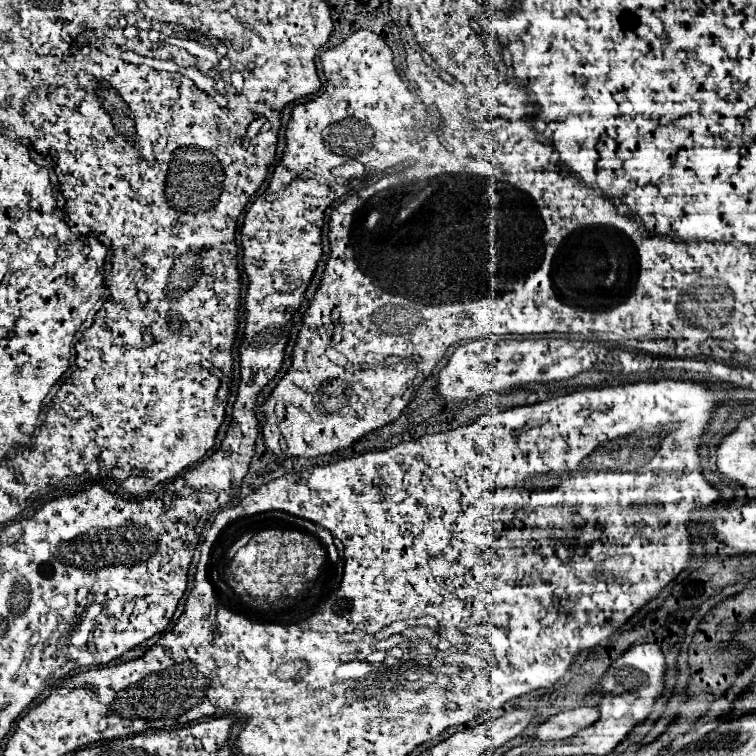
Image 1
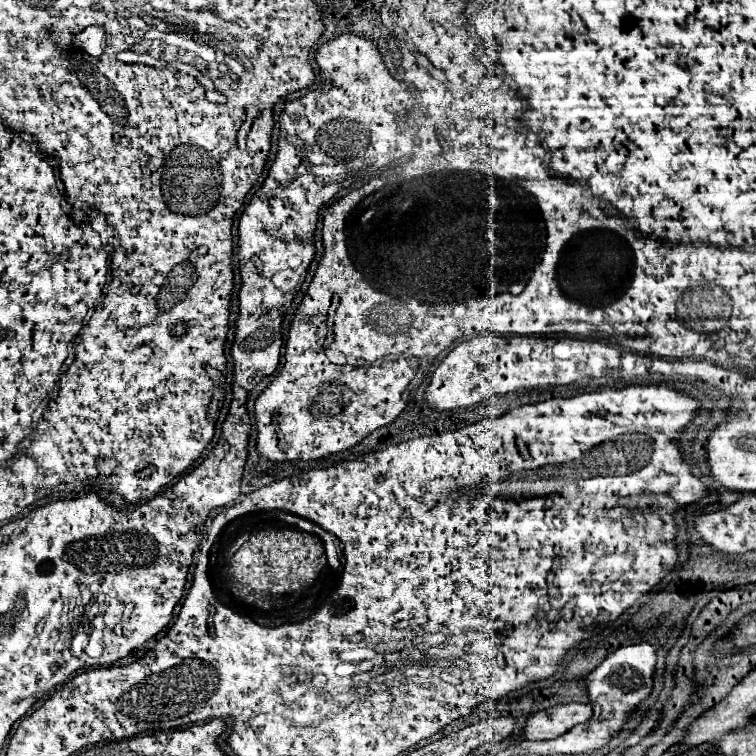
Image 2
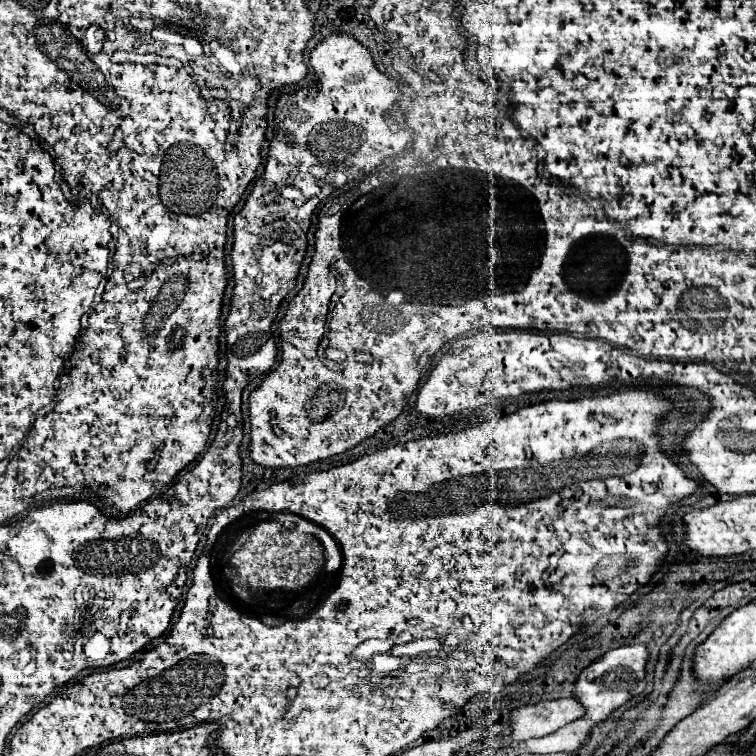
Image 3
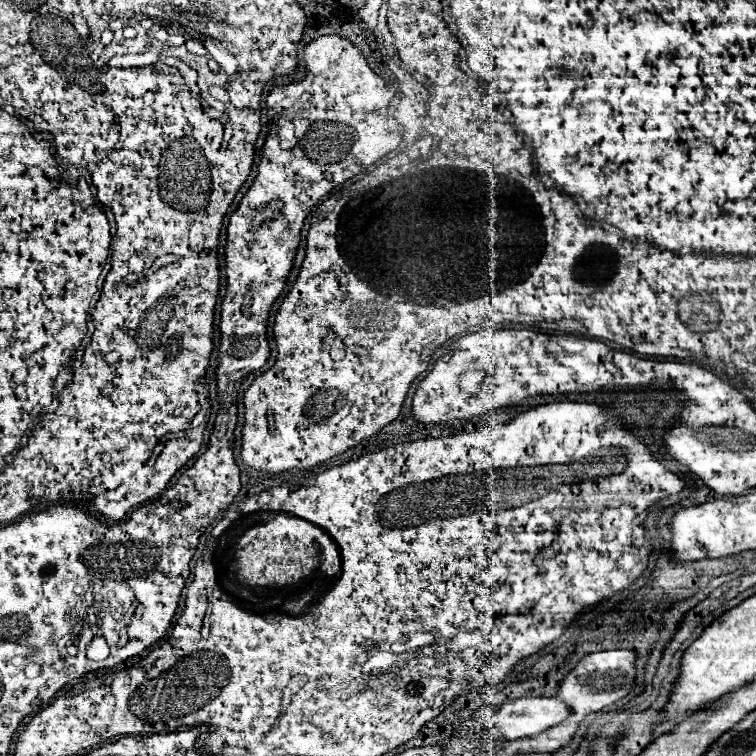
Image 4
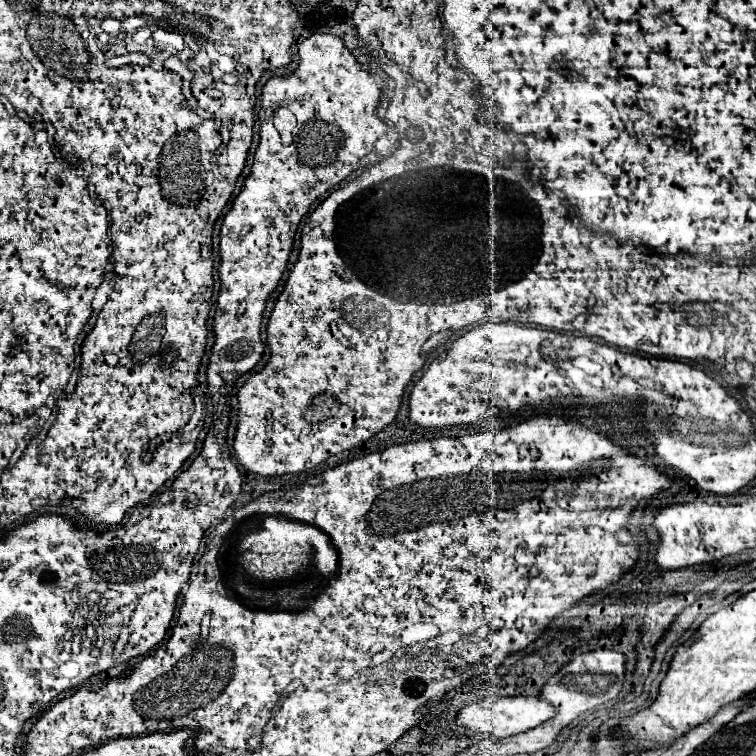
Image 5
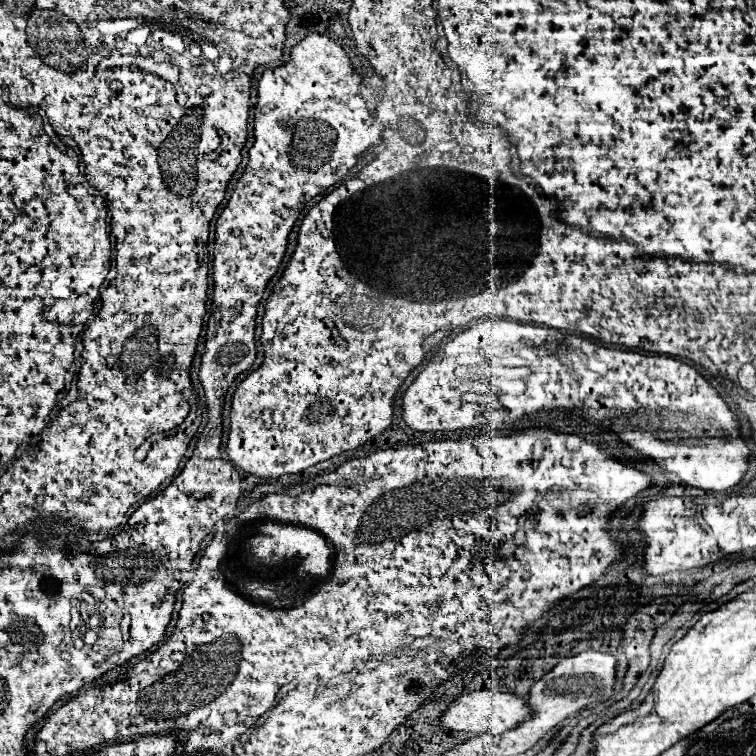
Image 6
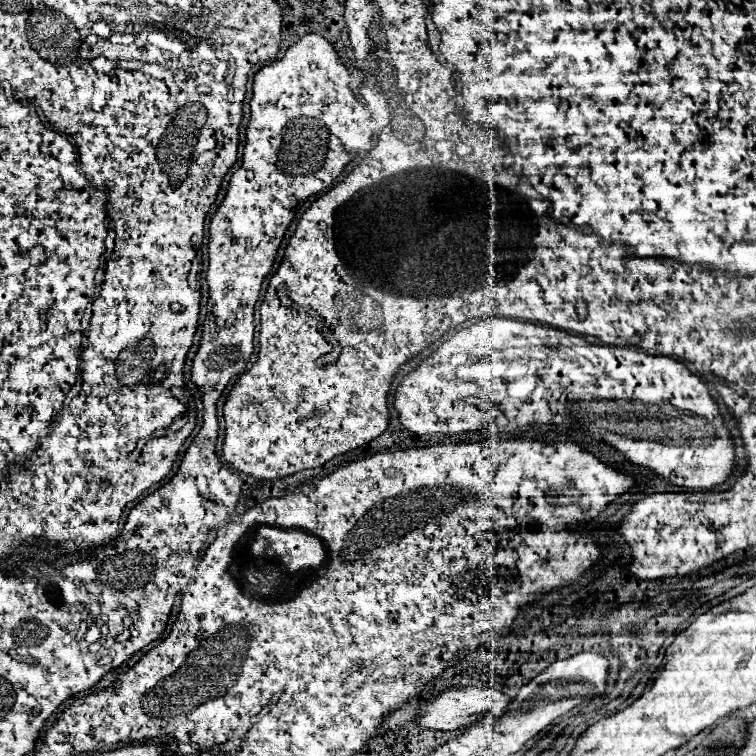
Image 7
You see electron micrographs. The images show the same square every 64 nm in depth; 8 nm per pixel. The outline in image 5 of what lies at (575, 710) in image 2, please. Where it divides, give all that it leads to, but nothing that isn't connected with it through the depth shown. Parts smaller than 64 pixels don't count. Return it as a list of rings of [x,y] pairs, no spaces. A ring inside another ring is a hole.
[[[514,696],[514,698],[488,698],[488,700],[482,700],[482,702],[468,704],[466,708],[462,708],[458,712],[456,722],[466,726],[466,728],[478,730],[478,732],[508,738],[508,736],[516,736],[520,732],[528,732],[528,730],[552,720],[552,716],[556,716],[556,708],[552,708],[552,704],[544,702],[542,698]]]

